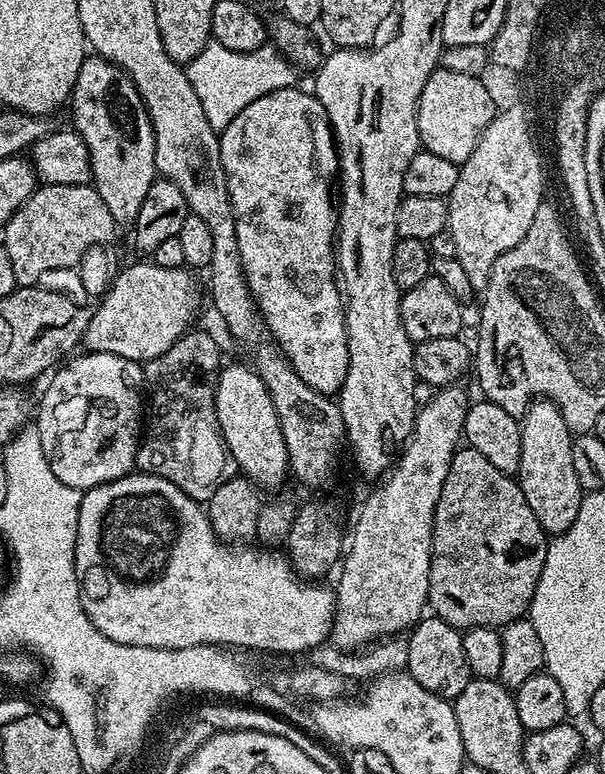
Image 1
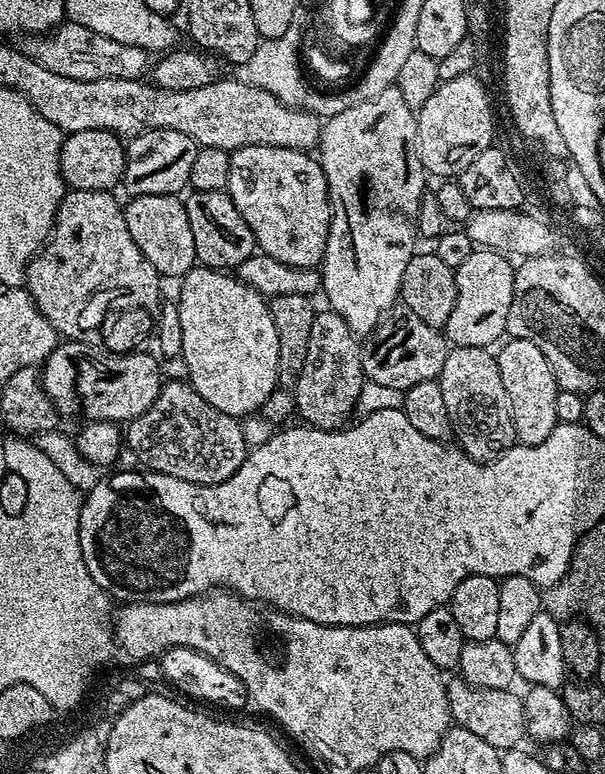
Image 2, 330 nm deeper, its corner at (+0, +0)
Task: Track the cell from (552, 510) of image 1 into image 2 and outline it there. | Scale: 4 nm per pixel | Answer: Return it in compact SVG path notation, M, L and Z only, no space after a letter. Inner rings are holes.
M508 338L499 348L500 352L495 353L495 358L502 374L502 386L506 386L506 398L510 398L510 418L514 418L517 441L522 444L537 444L550 438L557 426L554 402L560 389L556 387L554 370L550 362L546 362L546 354L542 354L542 350L538 350L538 346L534 346L534 342L529 340Z

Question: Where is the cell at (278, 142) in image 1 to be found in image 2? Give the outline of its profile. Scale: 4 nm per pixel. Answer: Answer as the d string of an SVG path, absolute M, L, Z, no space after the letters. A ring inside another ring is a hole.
M261 144L235 148L230 153L230 178L226 191L234 206L238 206L238 214L246 218L246 226L250 226L259 251L295 268L316 268L321 263L319 260L328 248L328 231L332 228L334 209L328 198L328 183L324 171L315 155L299 148Z

